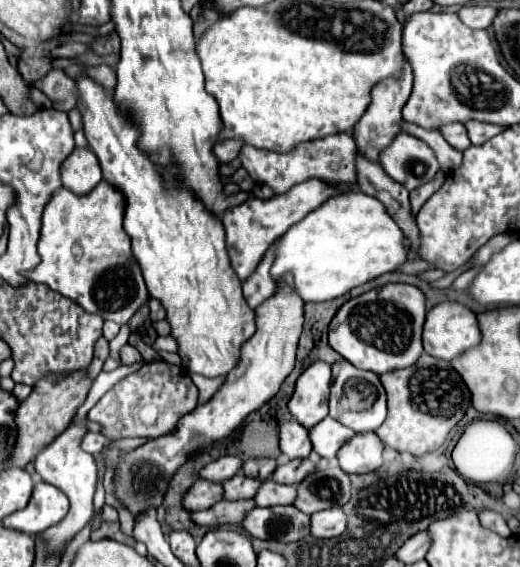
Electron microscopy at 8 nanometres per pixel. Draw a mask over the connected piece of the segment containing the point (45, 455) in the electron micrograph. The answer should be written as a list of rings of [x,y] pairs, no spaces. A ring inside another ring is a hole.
[[[72,423],[62,435],[58,435],[56,441],[52,441],[50,445],[46,445],[34,459],[34,469],[36,473],[42,477],[42,481],[58,487],[60,491],[64,491],[70,499],[70,511],[68,515],[58,523],[58,525],[52,525],[46,533],[40,533],[44,535],[44,539],[48,539],[48,547],[54,551],[58,547],[62,547],[64,543],[68,543],[92,517],[92,497],[94,497],[94,491],[96,491],[96,477],[98,477],[98,469],[96,469],[96,461],[90,453],[82,451],[80,449],[80,441],[86,433],[86,427],[84,423]]]

